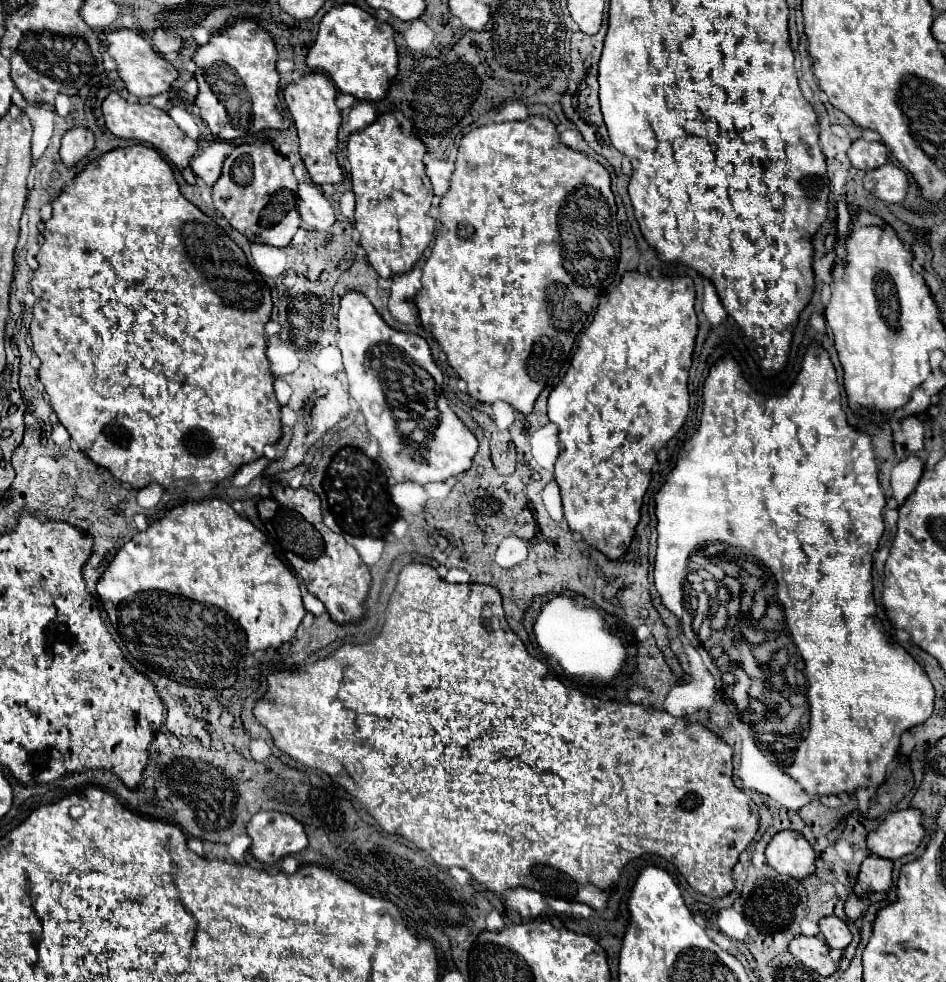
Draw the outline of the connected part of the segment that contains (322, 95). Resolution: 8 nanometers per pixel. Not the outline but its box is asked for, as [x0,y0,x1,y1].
[284,73,344,185]

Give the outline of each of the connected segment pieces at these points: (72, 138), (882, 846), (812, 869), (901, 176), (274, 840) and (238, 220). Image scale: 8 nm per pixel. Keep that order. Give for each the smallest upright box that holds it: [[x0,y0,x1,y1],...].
[[60,127,94,169],[868,809,924,859],[766,831,816,881],[864,163,908,203],[246,811,308,865],[212,141,300,247]]

